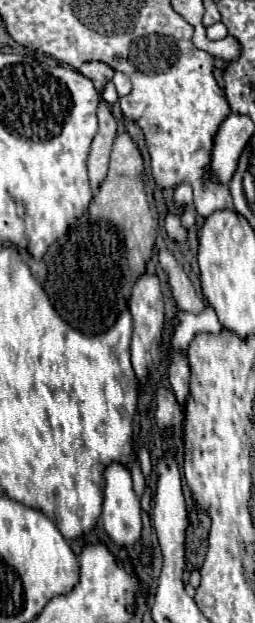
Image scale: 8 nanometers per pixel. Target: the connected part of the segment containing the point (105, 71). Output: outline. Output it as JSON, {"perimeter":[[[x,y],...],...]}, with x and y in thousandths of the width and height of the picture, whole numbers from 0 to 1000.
{"perimeter":[[[337,100],[337,103],[314,106],[314,116],[369,132],[369,138],[376,138],[384,148],[400,144],[408,132],[431,128],[439,119],[447,119],[447,112],[424,103],[408,103],[408,100]]]}

